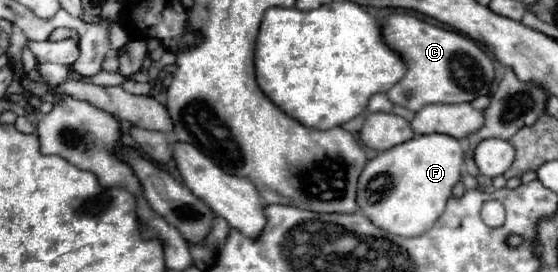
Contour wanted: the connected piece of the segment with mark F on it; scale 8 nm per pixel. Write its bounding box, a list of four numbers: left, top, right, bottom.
[357,134,461,238]

